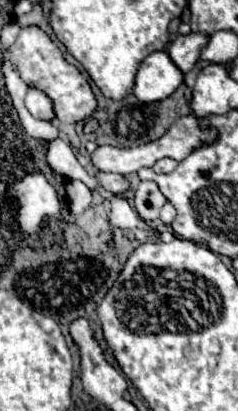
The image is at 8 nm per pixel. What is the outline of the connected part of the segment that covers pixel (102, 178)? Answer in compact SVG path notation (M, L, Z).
M99 171L95 175L95 181L97 181L99 187L103 187L105 191L109 191L113 195L129 189L129 181L123 175L115 175L115 173L103 173L103 171Z

